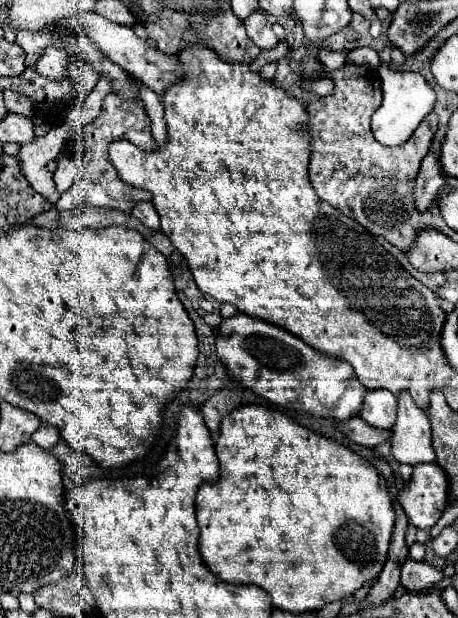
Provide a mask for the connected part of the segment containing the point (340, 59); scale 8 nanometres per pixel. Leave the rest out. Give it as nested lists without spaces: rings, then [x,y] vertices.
[[[319,45],[319,59],[324,66],[329,69],[339,69],[345,64],[345,59],[349,50],[331,51],[326,47]]]

